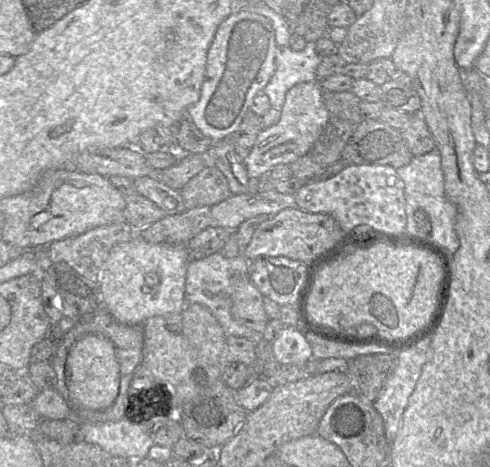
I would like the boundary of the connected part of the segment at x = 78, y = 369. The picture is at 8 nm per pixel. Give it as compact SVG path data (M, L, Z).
M86 334L69 349L65 364L66 385L76 406L87 410L104 410L110 407L119 393L120 367L116 348L107 338Z

